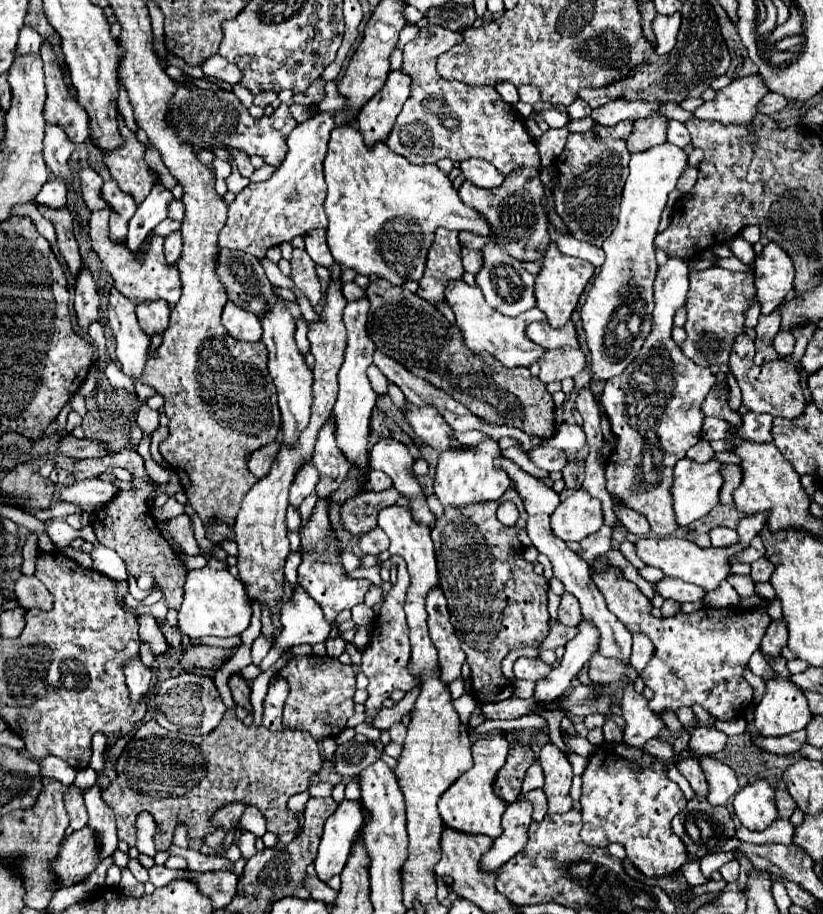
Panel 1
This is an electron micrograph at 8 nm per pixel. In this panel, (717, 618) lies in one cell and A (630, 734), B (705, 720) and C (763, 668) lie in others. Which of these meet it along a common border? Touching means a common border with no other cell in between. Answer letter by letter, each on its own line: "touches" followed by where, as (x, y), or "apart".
A: touches (652, 710)
B: touches (705, 710)
C: touches (751, 656)

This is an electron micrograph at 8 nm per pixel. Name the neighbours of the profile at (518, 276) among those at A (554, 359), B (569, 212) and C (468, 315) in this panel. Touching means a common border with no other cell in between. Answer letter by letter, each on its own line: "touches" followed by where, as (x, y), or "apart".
A: apart
B: apart
C: touches (498, 310)

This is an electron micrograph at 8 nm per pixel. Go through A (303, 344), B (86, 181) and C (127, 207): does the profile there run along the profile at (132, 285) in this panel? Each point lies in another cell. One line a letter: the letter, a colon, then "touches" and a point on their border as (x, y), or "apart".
A: apart
B: touches (97, 210)
C: touches (108, 229)

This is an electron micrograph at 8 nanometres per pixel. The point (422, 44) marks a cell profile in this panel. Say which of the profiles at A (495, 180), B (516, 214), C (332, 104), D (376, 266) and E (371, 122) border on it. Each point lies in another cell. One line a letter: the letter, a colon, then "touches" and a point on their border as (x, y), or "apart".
A: touches (486, 160)
B: touches (523, 165)
C: apart
D: touches (405, 157)
E: touches (403, 103)

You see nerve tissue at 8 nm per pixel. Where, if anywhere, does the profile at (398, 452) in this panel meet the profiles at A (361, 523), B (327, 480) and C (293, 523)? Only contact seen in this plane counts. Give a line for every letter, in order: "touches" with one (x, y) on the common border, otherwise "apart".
A: touches (397, 491)
B: apart
C: apart

